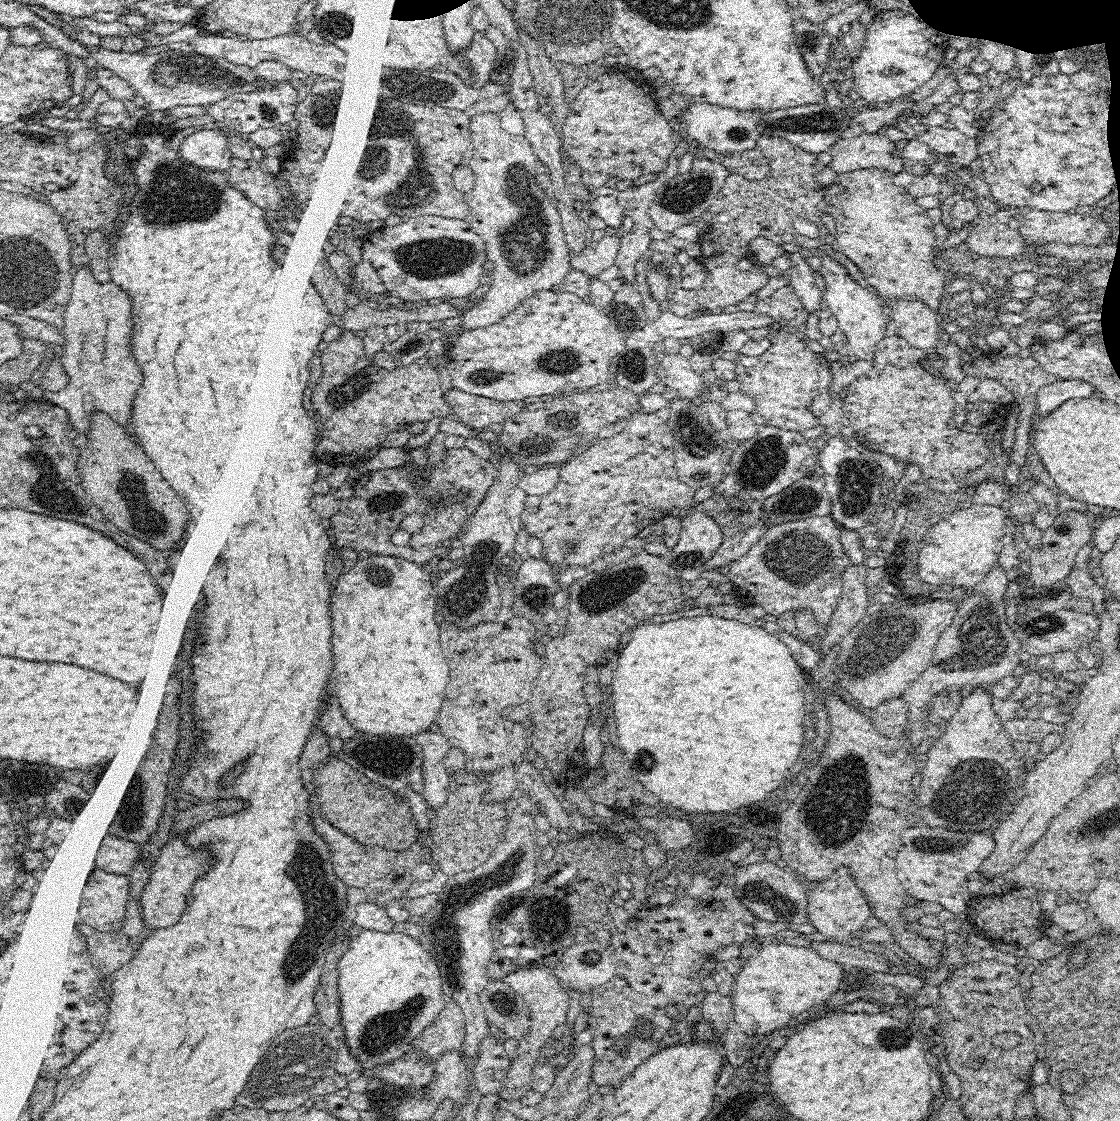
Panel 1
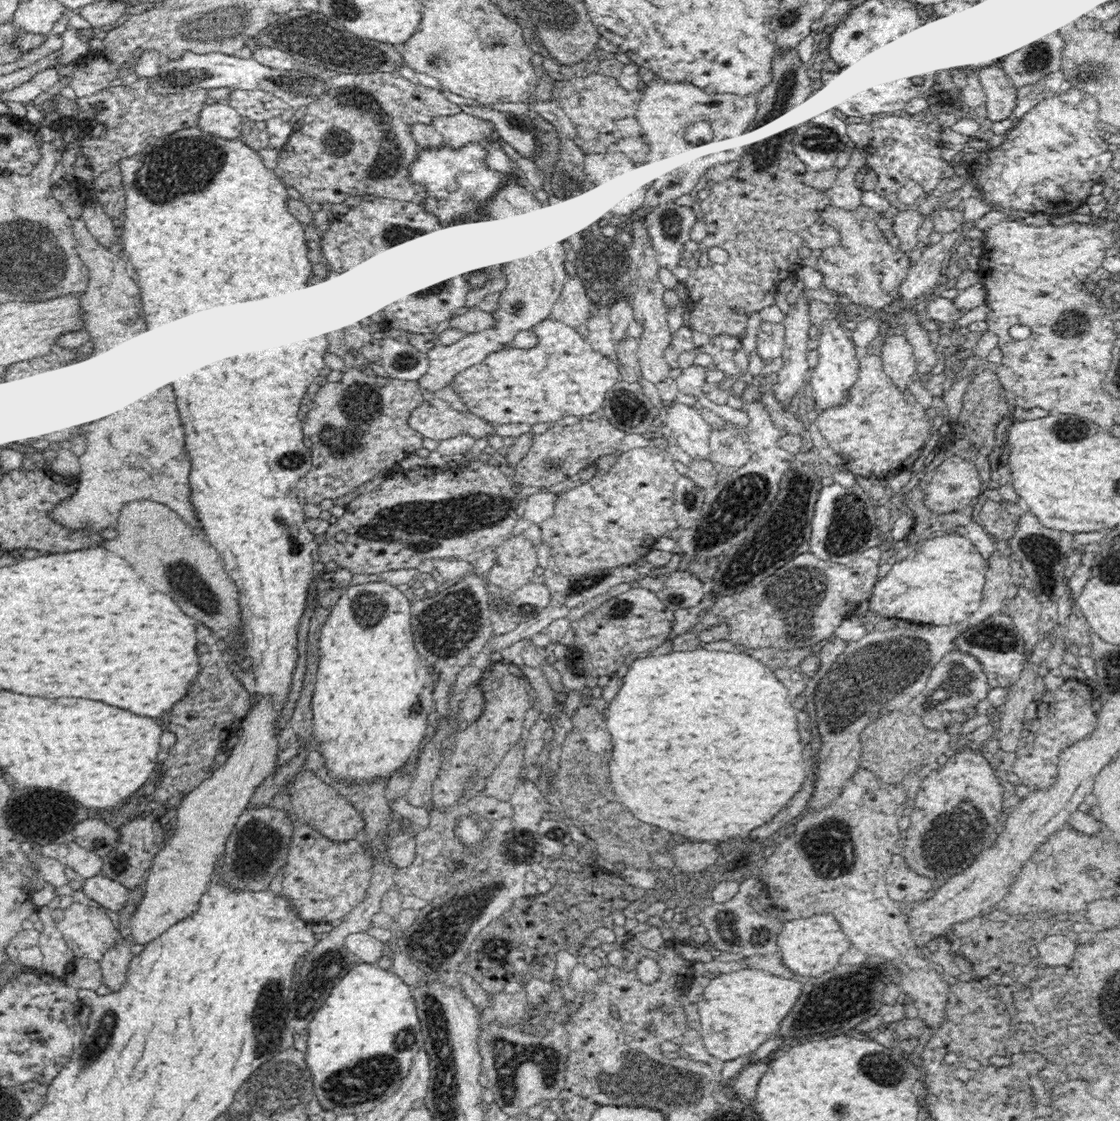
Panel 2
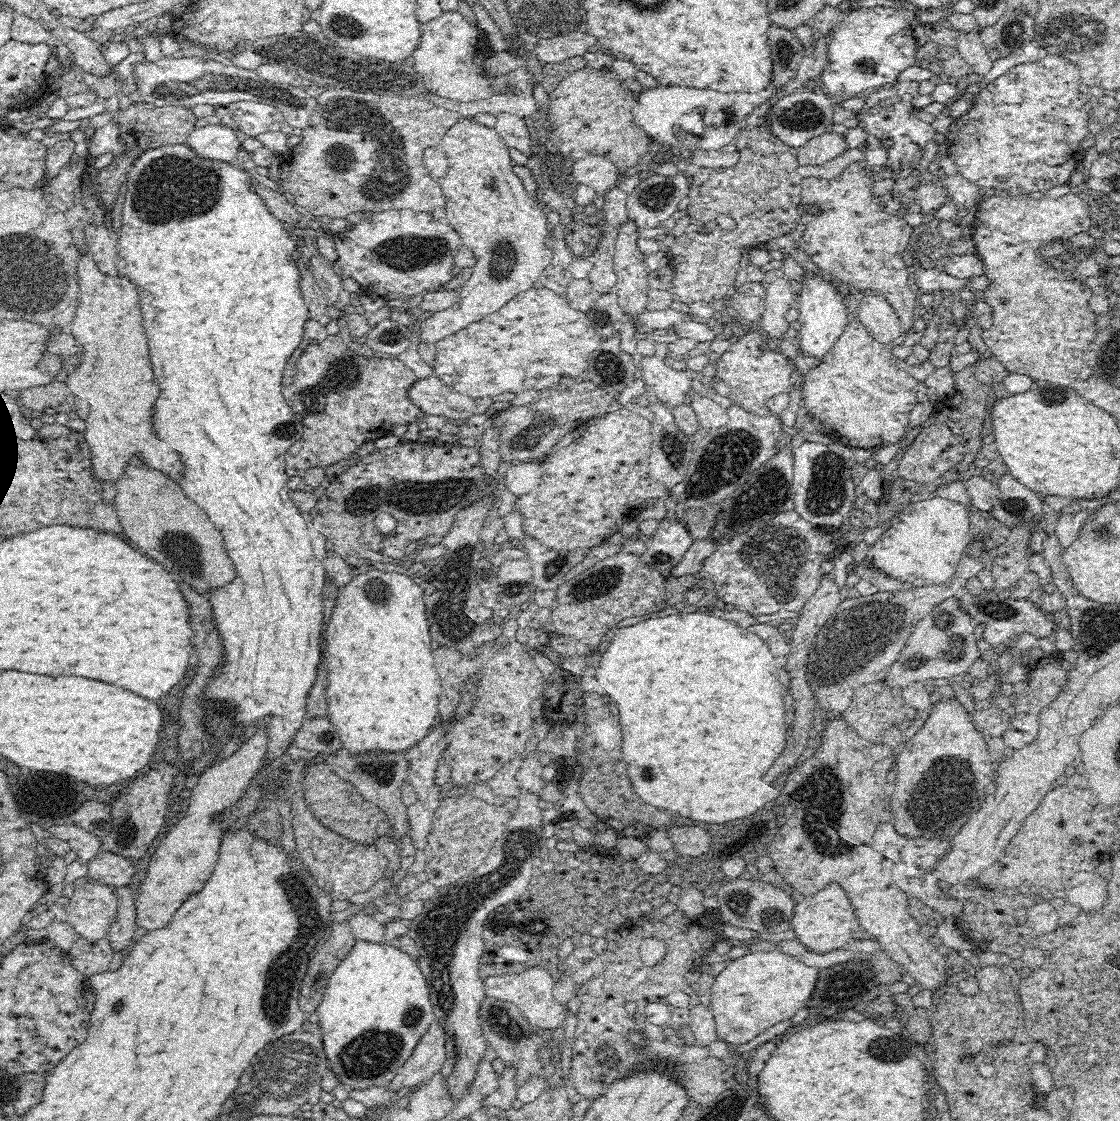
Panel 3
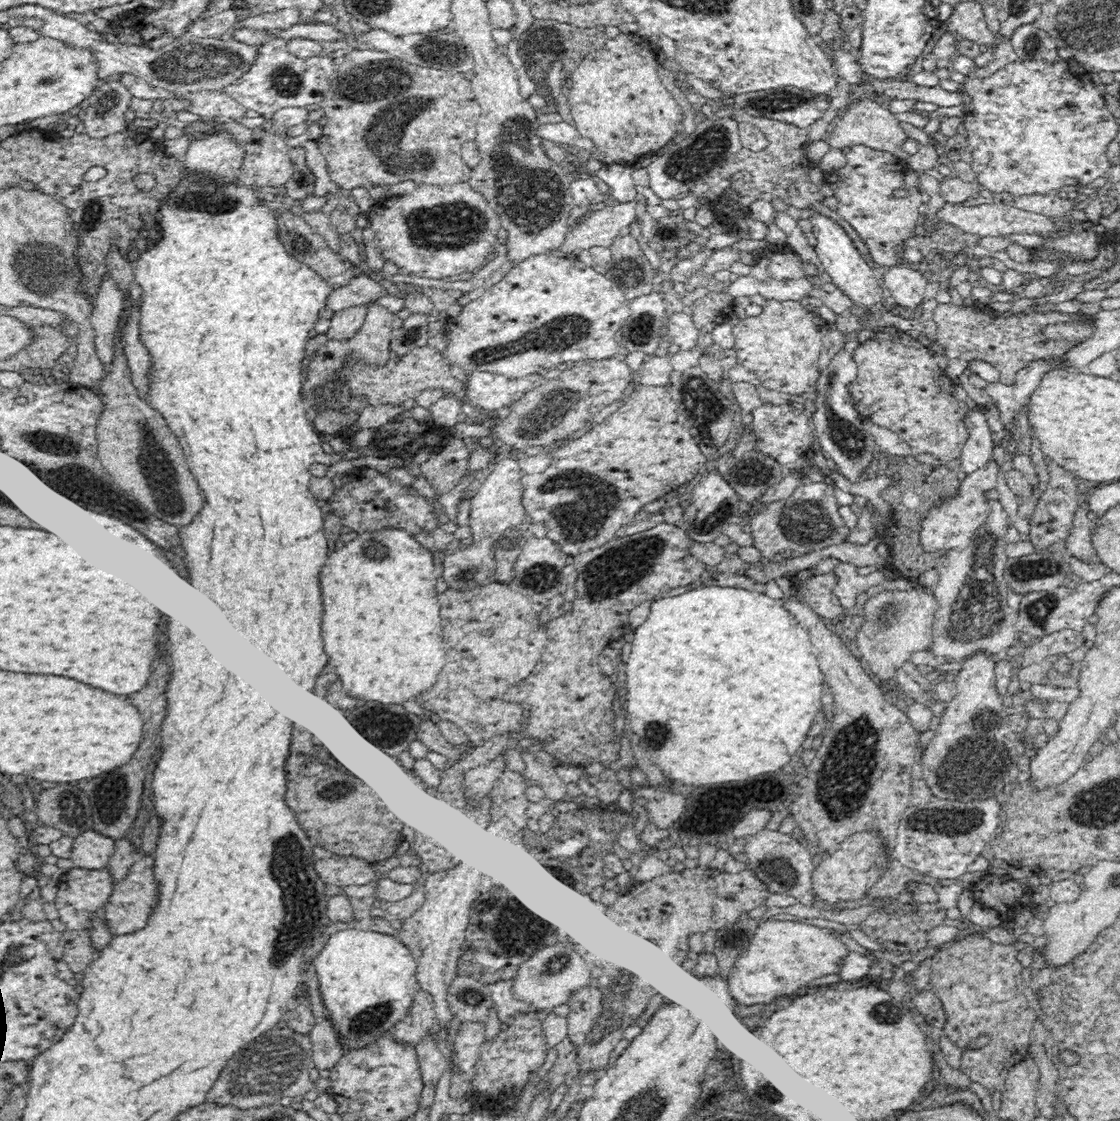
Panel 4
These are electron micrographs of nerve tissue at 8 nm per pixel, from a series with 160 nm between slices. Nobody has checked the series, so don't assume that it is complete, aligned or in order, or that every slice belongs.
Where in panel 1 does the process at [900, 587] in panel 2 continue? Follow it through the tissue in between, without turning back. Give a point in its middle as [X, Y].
[960, 550]

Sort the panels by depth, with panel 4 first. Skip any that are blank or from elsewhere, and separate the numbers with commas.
4, 1, 3, 2

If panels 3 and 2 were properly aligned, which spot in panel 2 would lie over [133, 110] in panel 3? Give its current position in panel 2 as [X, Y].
[135, 96]

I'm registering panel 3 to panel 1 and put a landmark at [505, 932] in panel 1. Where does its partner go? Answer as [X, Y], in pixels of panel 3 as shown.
[499, 932]

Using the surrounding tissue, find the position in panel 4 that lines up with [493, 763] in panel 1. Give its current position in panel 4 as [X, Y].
[490, 745]

